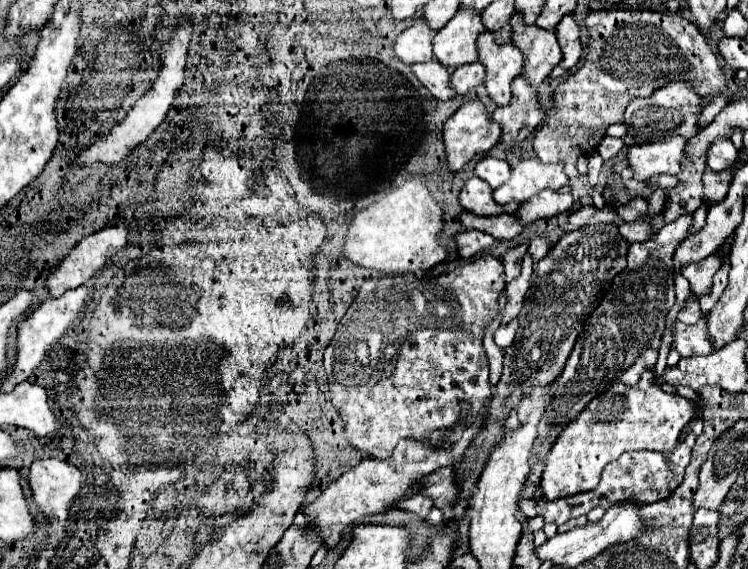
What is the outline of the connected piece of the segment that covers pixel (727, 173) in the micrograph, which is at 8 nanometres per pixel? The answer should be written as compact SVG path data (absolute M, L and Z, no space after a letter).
M725 169L721 173L705 173L703 175L703 183L705 183L705 189L703 189L703 197L709 199L711 203L717 203L721 199L725 199L727 195L727 189L729 189L729 183L731 183L731 169Z

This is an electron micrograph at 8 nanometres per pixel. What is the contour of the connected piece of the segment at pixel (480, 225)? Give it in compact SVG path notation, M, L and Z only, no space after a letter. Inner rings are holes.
M463 211L459 215L459 221L467 227L467 229L479 229L485 231L489 235L493 235L495 239L515 239L521 235L521 231L525 229L525 225L515 217L515 215L493 215L493 217L477 217L469 211Z

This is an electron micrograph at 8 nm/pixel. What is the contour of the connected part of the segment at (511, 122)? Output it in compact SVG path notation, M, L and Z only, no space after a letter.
M521 73L513 79L511 93L511 103L497 107L491 117L493 121L501 123L501 141L513 147L533 133L533 129L543 121L545 109L539 101L537 87L529 85Z

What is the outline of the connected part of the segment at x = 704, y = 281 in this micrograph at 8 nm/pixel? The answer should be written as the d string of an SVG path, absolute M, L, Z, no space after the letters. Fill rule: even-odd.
M711 253L709 257L701 259L699 263L693 263L693 265L683 265L681 273L687 277L687 281L691 283L691 291L695 295L703 295L709 291L711 287L711 281L713 281L713 273L715 269L713 267L721 267L721 255L719 253Z

